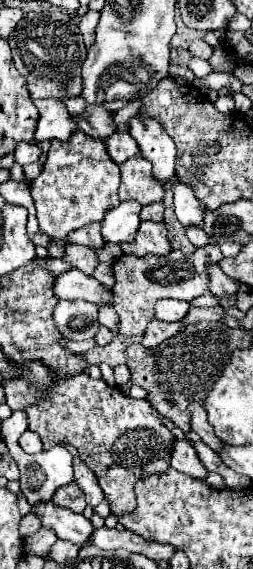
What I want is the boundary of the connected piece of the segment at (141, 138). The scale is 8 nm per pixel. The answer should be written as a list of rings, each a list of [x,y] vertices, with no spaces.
[[[133,117],[129,121],[129,133],[139,143],[141,155],[153,163],[153,175],[157,181],[167,183],[175,175],[175,143],[165,129],[151,117]]]

